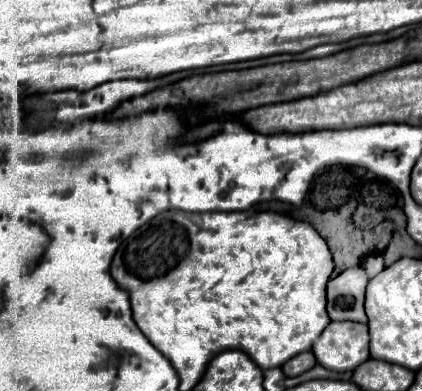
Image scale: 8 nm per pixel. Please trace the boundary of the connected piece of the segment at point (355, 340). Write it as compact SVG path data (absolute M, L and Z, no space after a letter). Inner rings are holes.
M331 322L315 340L313 354L317 362L329 370L355 370L359 364L369 360L367 324Z

